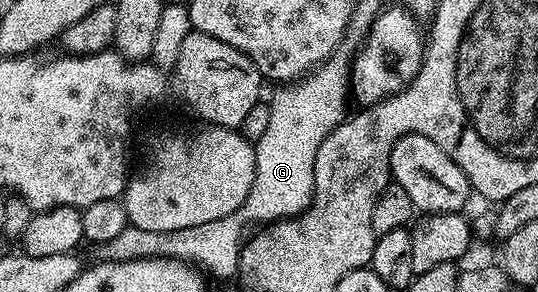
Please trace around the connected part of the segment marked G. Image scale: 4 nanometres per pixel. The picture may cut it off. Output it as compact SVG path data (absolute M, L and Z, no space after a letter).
M339 49L316 72L302 81L275 89L277 91L269 99L270 124L254 144L255 181L251 181L251 193L247 193L247 201L243 201L235 213L219 221L207 221L207 225L195 225L191 229L148 231L127 226L114 240L92 244L92 258L114 263L154 257L181 259L210 276L236 276L239 271L239 248L246 234L245 227L278 223L280 219L296 220L313 200L315 154L322 141L338 124L344 122L347 115L345 107L349 102L351 57L344 51Z

